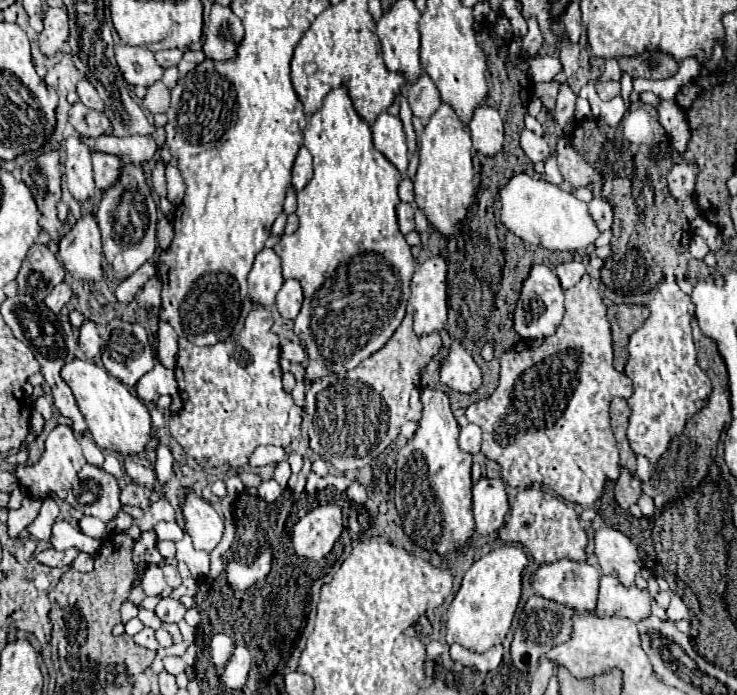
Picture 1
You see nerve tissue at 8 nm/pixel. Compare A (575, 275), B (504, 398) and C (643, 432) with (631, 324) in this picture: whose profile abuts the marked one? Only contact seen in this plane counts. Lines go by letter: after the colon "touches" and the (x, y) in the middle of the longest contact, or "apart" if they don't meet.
A: apart
B: touches (611, 344)
C: touches (630, 336)

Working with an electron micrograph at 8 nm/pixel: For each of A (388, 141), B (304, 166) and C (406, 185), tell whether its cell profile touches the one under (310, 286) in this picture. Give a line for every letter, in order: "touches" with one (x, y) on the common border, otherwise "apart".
A: touches (382, 154)
B: touches (311, 164)
C: touches (397, 189)

